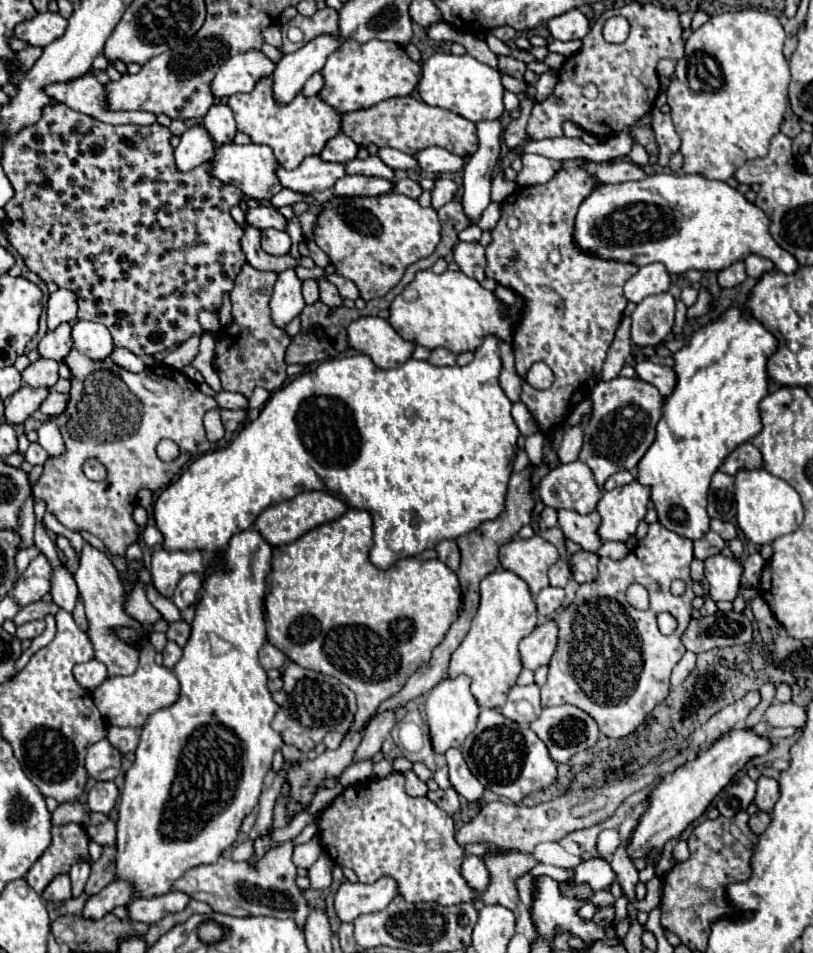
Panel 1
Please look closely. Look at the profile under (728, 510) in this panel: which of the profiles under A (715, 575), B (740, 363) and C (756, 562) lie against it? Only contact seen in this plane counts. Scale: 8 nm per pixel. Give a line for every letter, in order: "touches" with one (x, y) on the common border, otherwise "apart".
A: apart
B: touches (707, 495)
C: apart

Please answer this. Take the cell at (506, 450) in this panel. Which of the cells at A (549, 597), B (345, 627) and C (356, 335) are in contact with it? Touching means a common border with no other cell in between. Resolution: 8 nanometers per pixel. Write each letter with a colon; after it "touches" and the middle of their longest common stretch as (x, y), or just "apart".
A: apart
B: touches (372, 541)
C: touches (377, 365)

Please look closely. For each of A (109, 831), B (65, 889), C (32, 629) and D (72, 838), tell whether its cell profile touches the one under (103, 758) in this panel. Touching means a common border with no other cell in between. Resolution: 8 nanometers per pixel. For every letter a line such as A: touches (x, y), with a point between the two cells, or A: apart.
A: apart
B: apart
C: apart
D: apart

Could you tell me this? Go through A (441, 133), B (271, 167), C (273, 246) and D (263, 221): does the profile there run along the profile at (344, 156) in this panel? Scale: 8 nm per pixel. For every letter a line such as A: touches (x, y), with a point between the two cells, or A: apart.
A: touches (350, 138)
B: apart
C: apart
D: apart

